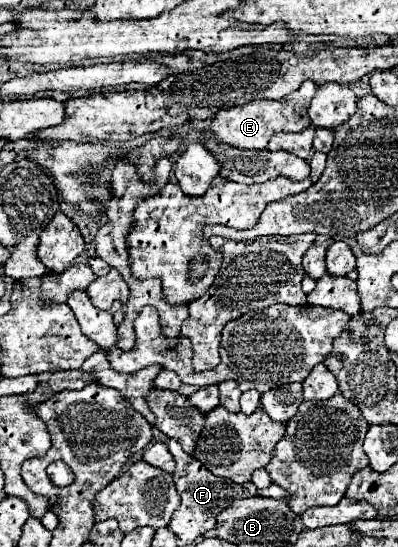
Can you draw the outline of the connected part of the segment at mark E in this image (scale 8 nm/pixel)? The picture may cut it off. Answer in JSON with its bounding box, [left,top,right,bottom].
[210,81,316,149]

